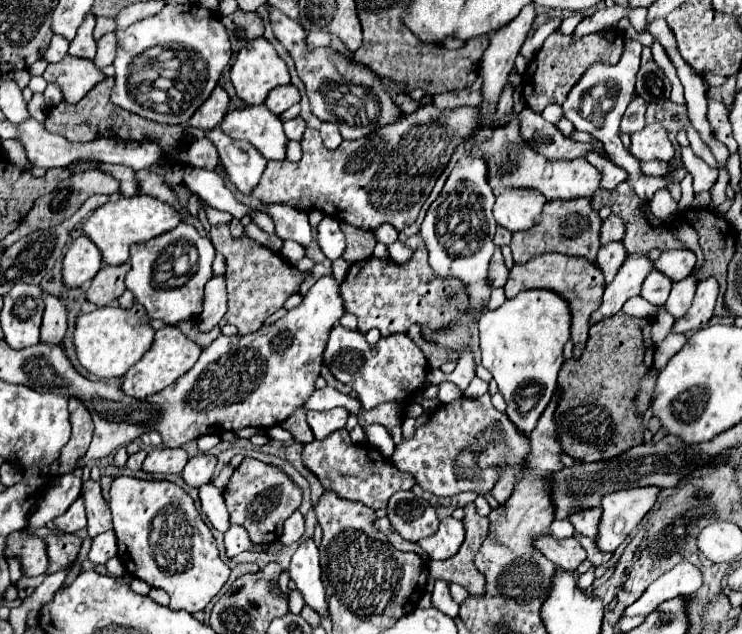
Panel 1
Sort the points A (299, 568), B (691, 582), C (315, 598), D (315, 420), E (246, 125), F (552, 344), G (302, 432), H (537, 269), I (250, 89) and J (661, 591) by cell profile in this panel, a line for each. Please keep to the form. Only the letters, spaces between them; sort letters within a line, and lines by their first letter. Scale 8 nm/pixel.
A C
B J
D
E
F
G
H
I

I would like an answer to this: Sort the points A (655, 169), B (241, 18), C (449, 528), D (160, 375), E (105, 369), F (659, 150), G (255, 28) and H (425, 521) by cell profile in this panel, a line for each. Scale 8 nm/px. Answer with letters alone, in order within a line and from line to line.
A
B G
C
D
E
F
H

